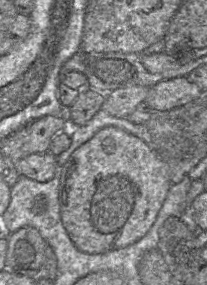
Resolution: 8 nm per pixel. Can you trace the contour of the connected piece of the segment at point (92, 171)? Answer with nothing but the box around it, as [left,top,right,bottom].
[59,126,172,254]

